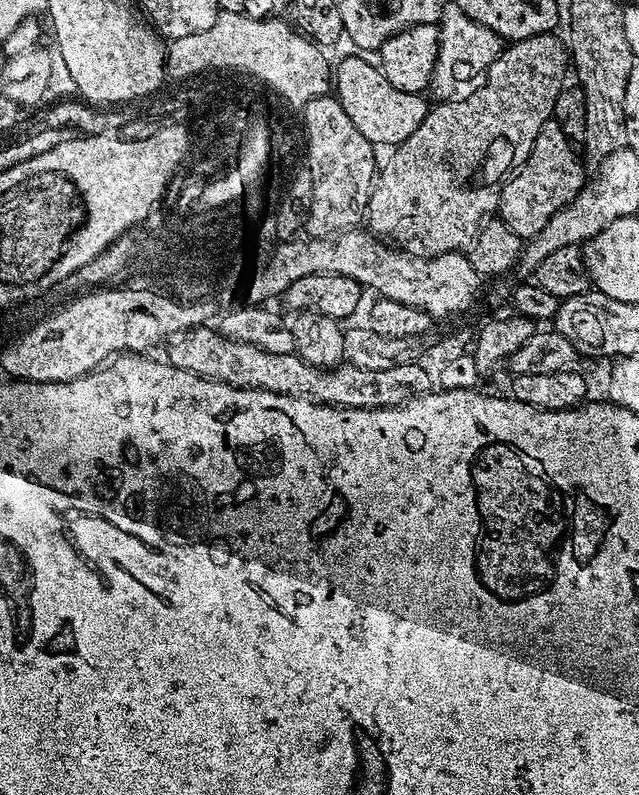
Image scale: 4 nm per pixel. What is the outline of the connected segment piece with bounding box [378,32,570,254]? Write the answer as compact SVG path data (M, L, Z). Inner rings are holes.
M547 32L509 43L490 66L484 83L474 90L474 94L470 94L470 98L446 100L429 107L418 130L387 153L388 161L385 164L383 161L378 172L380 189L384 193L400 192L400 196L412 196L408 216L412 216L412 224L416 224L415 232L416 236L420 236L420 246L429 248L429 253L463 249L463 238L448 232L448 228L457 228L465 232L468 238L475 237L485 221L499 209L500 195L508 179L528 161L542 126L552 119L554 102L566 84L564 71L570 68L569 49L565 41L563 44L558 37ZM424 204L428 204L428 228L432 228L428 236L424 236Z

